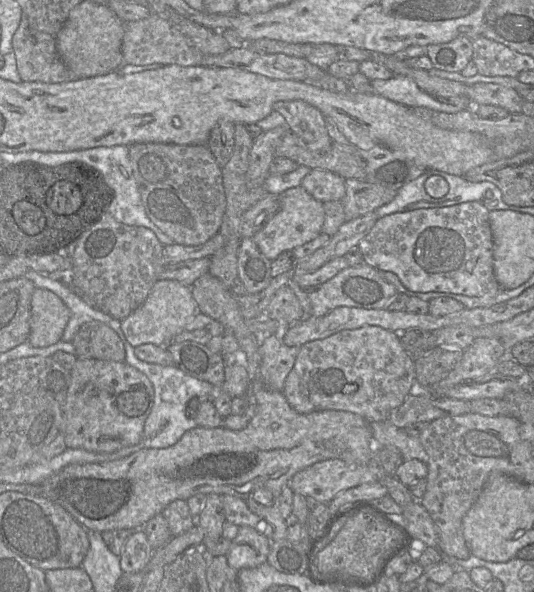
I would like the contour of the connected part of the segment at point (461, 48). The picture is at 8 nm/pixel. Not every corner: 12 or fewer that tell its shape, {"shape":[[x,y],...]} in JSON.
{"shape":[[473,39],[427,45],[433,68],[461,72],[472,60]]}

